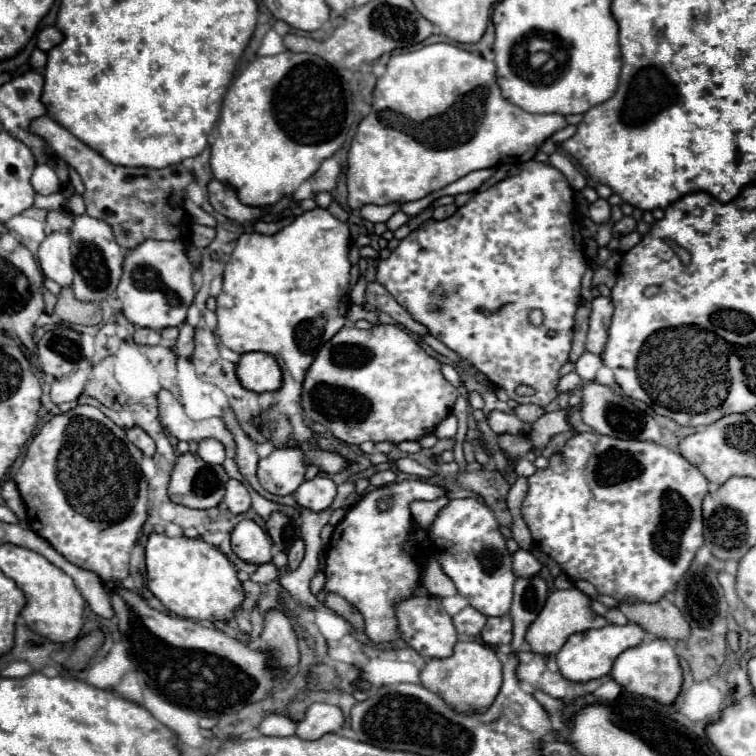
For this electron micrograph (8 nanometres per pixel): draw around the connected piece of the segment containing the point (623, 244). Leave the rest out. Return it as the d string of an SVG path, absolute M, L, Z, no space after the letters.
M634 231L630 234L624 235L620 237L620 246L619 249L622 252L627 252L632 249L639 241L641 241L642 235L637 231Z

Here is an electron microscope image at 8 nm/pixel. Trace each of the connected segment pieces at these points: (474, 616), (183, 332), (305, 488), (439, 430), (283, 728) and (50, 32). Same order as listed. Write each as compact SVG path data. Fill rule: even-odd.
M465 607L457 615L453 615L453 625L455 625L457 633L463 637L479 637L485 621L487 621L487 617L473 607Z
M183 323L179 327L179 339L177 339L177 345L175 345L175 355L177 357L183 357L183 359L189 359L191 353L193 353L193 327Z
M317 475L315 479L305 481L297 487L295 501L297 501L297 505L319 513L319 511L325 511L331 507L335 495L337 495L337 485L329 477Z
M449 413L433 431L437 439L449 439L449 437L455 437L455 433L457 433L457 417L453 413Z
M269 715L261 721L259 725L259 733L261 735L277 735L277 737L287 737L287 735L295 735L295 727L297 723L291 721L289 717L285 715Z
M55 25L43 27L43 29L39 31L39 35L37 35L37 47L43 49L45 53L51 51L51 49L53 49L55 45L59 45L61 41L63 41L63 33L61 33Z

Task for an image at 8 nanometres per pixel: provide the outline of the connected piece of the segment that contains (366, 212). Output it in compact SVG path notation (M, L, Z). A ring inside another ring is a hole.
M391 203L389 205L365 205L361 208L360 214L363 219L376 223L386 223L388 219L400 209L399 203Z

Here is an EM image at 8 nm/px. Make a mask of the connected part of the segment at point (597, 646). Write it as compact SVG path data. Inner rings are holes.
M627 623L627 625L605 625L603 629L591 629L585 633L575 633L569 637L569 641L563 645L563 649L557 653L557 665L559 673L567 677L569 681L587 683L591 679L599 679L603 675L609 675L613 661L629 647L639 645L645 639L645 631L639 625Z

